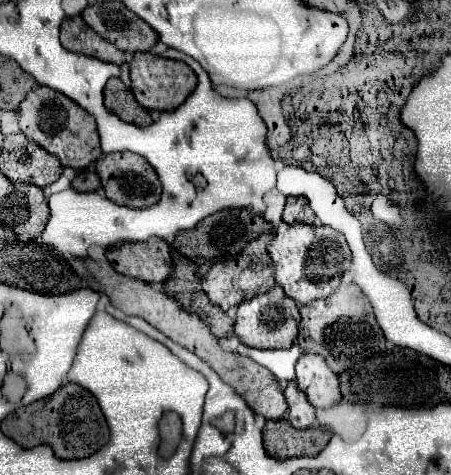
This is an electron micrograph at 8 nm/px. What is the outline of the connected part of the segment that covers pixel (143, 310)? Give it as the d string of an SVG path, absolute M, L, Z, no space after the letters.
M73 257L67 261L71 265L71 269L87 281L87 285L93 291L105 293L111 301L113 307L121 309L127 315L135 315L145 319L149 325L153 325L155 329L163 331L167 337L171 337L175 343L179 343L181 347L187 347L189 351L193 351L195 355L199 355L199 359L203 359L227 385L231 385L235 389L235 393L239 393L245 403L257 413L263 415L265 419L273 419L279 421L285 417L287 413L287 403L283 397L283 391L279 387L279 381L273 377L273 373L261 365L257 365L253 359L249 357L241 357L237 353L227 353L219 347L217 339L211 335L209 327L195 315L195 313L187 313L181 311L179 307L175 307L175 301L171 297L167 297L163 291L155 291L151 285L133 279L133 277L125 277L119 275L117 271L113 271L113 267L107 261L93 261L93 259L79 259Z

